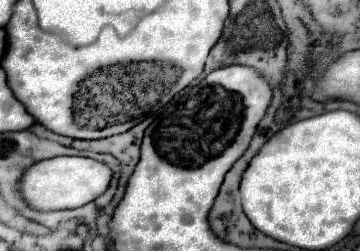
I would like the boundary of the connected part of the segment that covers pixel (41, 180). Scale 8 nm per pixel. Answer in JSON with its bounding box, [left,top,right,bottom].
[20,156,112,210]

